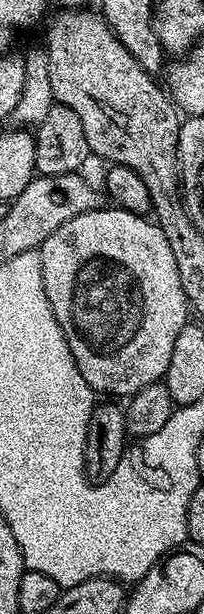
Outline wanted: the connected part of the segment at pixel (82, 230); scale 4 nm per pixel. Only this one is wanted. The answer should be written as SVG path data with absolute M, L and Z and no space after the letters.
M117 208L84 212L68 220L68 224L60 224L42 242L40 264L48 304L52 304L84 380L95 392L102 396L133 396L140 388L165 379L176 336L180 336L180 328L188 321L188 307L184 288L180 288L176 259L157 221Z

